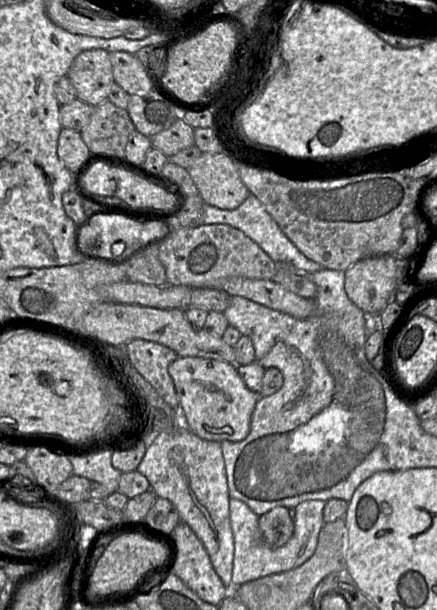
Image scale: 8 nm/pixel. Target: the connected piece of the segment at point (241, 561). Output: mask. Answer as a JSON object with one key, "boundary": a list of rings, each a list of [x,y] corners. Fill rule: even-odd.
{"boundary":[[[230,498],[230,522],[234,535],[234,561],[232,583],[239,587],[247,582],[278,574],[302,566],[315,553],[319,534],[324,526],[323,510],[327,501],[307,500],[293,509],[294,534],[292,538],[278,549],[269,548],[261,538],[259,516],[244,502]]]}

